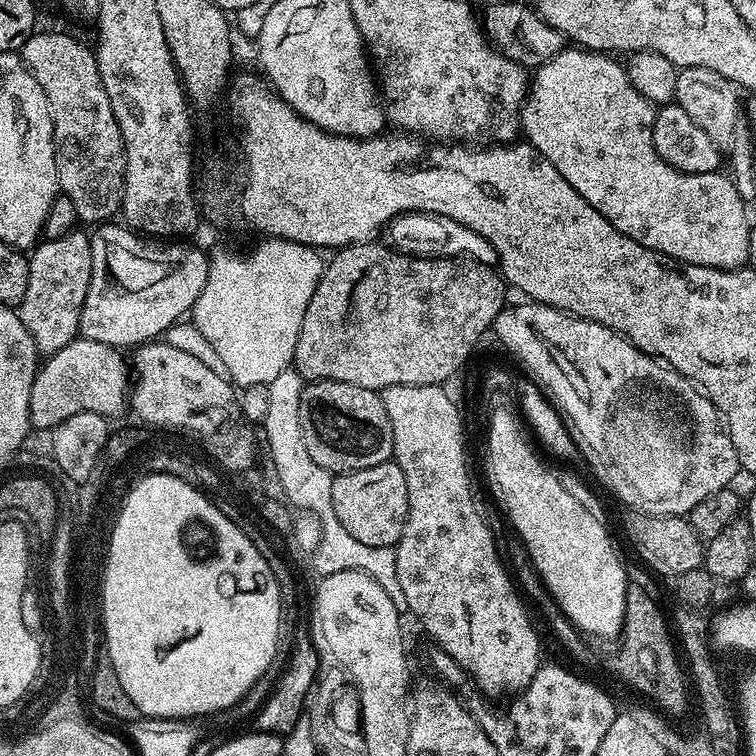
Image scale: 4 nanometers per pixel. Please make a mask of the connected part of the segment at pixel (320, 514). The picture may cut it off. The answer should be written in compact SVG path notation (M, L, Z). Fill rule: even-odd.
M304 452L300 453L295 459L280 459L277 462L276 476L279 480L279 490L284 500L291 507L293 509L300 508L296 510L304 514L311 513L311 515L318 518L320 523L320 540L317 542L311 556L313 555L313 566L320 571L319 575L326 577L339 572L364 572L370 578L374 578L374 582L378 582L378 586L382 586L382 590L386 590L386 594L390 594L390 602L394 602L394 610L398 610L401 614L407 613L406 593L402 591L402 586L398 582L395 547L379 548L378 546L366 546L363 542L358 542L358 538L354 538L354 534L347 532L346 526L342 526L342 522L338 522L338 514L334 514L334 498L332 497L333 473L326 471L322 466L318 466L318 462L314 462L314 458L310 458L310 454Z

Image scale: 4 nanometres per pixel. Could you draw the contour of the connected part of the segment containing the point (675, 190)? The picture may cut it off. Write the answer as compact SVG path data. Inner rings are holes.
M568 46L563 52L547 60L545 64L539 65L531 73L528 94L524 97L523 106L520 107L520 126L523 139L532 147L537 148L551 162L554 170L558 170L558 174L562 174L562 178L566 178L566 182L570 182L570 186L574 186L574 190L578 190L578 194L582 194L582 198L586 198L586 202L590 202L590 206L594 206L594 210L598 210L598 214L605 216L622 234L634 238L634 242L694 266L706 266L707 268L745 267L748 263L747 250L750 232L753 228L753 225L748 222L749 205L738 194L731 179L723 171L711 172L710 174L686 174L682 170L662 162L658 150L654 150L654 142L652 141L657 109L652 101L647 100L642 94L638 94L638 90L634 90L628 77L627 67L621 61L619 64L616 60L619 59L603 52L589 52L579 46Z

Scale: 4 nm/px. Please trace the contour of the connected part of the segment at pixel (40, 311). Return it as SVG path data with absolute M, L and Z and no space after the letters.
M73 230L62 234L62 238L53 240L41 239L31 249L28 256L28 269L30 270L30 282L26 282L26 298L18 305L20 321L26 330L30 330L30 338L34 338L37 353L50 357L62 346L77 339L76 332L82 325L84 303L86 302L86 290L90 286L90 274L92 273L92 241L89 233L81 230Z

